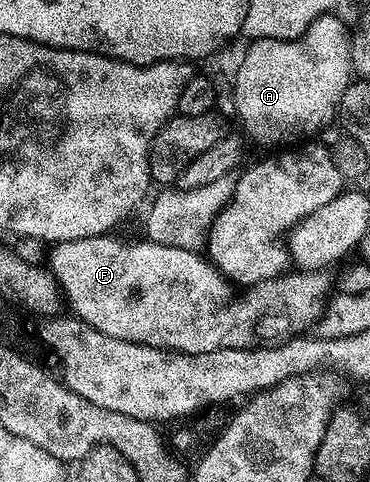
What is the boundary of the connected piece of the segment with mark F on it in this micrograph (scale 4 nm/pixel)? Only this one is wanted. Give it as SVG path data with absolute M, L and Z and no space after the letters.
M103 235L59 241L51 249L54 250L50 253L48 268L62 289L65 304L74 308L75 318L112 339L156 345L176 353L211 353L221 349L260 349L267 345L281 345L283 341L303 336L309 330L306 328L314 320L319 320L328 299L327 274L322 271L283 272L277 277L245 286L239 292L242 294L234 297L235 286L201 252L158 245L147 239L141 239L135 245L125 245L114 235Z

